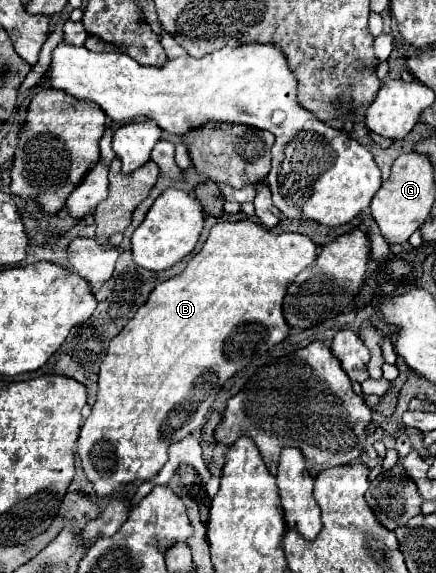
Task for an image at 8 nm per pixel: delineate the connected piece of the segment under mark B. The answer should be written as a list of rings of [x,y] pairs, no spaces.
[[[249,219],[243,221],[221,221],[217,225],[213,225],[203,249],[187,263],[185,271],[181,275],[175,275],[163,283],[159,283],[149,299],[145,301],[145,305],[135,313],[135,317],[125,325],[125,329],[121,329],[109,343],[107,355],[99,367],[99,391],[97,391],[97,401],[91,409],[91,415],[85,419],[83,427],[81,427],[81,435],[77,441],[77,457],[81,459],[81,467],[87,475],[87,479],[93,483],[95,495],[97,497],[107,497],[115,491],[119,491],[121,487],[137,481],[137,479],[153,479],[157,475],[157,471],[167,463],[167,455],[169,455],[169,447],[175,441],[185,439],[189,433],[193,433],[195,429],[203,429],[203,425],[207,423],[207,415],[215,403],[217,393],[221,391],[221,387],[225,385],[225,381],[229,381],[237,371],[241,371],[243,367],[247,367],[253,359],[257,359],[259,355],[263,355],[265,351],[269,351],[273,345],[285,341],[289,337],[289,323],[283,317],[283,299],[287,293],[287,285],[293,281],[293,277],[297,277],[305,267],[309,267],[319,255],[319,245],[315,245],[307,235],[301,233],[273,233],[271,229],[253,223]]]

